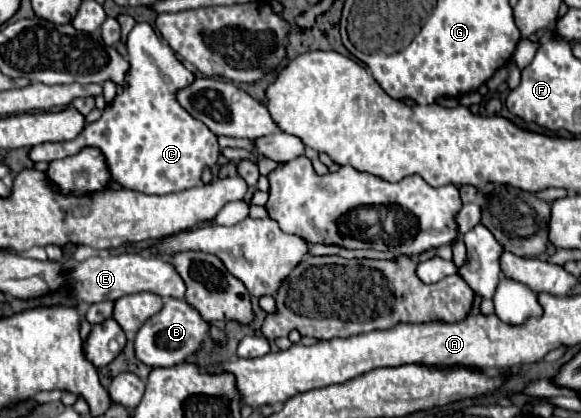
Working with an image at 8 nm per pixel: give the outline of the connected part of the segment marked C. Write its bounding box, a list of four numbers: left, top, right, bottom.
[29,24,221,194]

